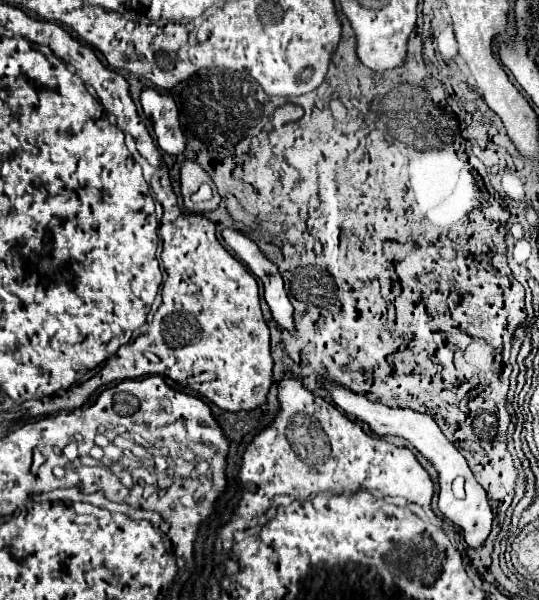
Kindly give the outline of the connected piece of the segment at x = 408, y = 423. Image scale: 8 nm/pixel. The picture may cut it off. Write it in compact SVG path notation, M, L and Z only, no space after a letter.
M318 378L318 380L338 408L342 408L344 412L366 422L376 436L400 436L400 438L408 440L438 470L438 510L442 512L442 516L448 522L458 526L458 530L462 532L462 536L470 548L482 546L492 528L492 510L490 510L488 496L482 490L482 486L476 482L464 456L442 434L436 420L430 414L422 414L422 412L416 412L410 408L390 408L384 404L370 402L368 398L354 394L354 392L346 390L344 386L338 386L336 382L330 382L326 378Z

